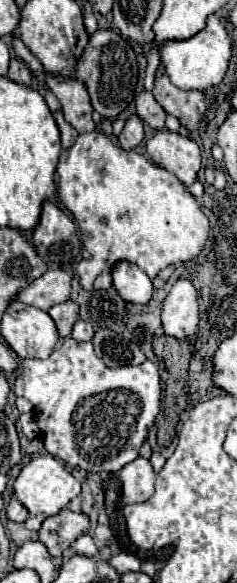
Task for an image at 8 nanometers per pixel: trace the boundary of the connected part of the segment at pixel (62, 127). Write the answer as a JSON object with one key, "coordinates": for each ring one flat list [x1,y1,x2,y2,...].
{"coordinates":[[53,113,53,117,55,117,55,121,59,125,59,131,61,131,61,145,63,147,71,147,75,143,75,139,77,139,79,133,65,121,63,113]]}

